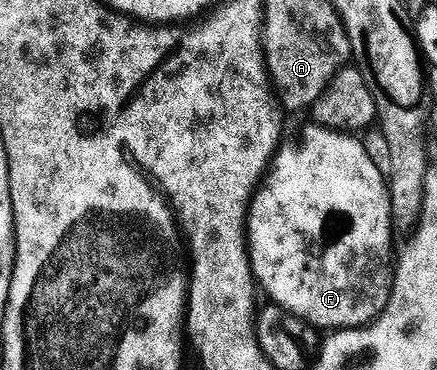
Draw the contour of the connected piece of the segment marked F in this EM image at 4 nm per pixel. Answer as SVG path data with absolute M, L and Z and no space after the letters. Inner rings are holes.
M312 124L303 134L303 143L292 149L284 147L269 170L276 179L271 202L279 202L279 206L271 206L271 218L279 218L283 226L271 238L271 254L279 254L279 266L271 266L271 288L265 292L266 297L288 315L296 314L326 332L370 326L385 312L395 287L396 263L393 248L387 244L387 202L391 199L391 187L384 171L383 174L379 171L370 152L355 138L358 137L347 132ZM319 246L331 246L327 250L327 262L307 262L307 250L319 250Z

